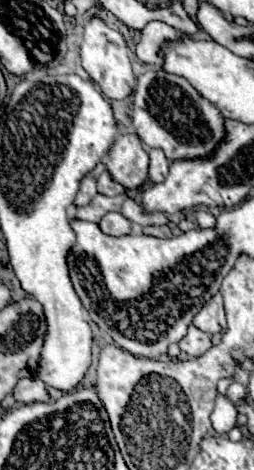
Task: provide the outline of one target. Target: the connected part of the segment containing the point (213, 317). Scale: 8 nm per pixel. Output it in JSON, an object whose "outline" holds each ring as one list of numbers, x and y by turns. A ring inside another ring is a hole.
{"outline":[[216,294,210,302,204,304,204,308,196,314,194,326,208,334,218,334,226,330,226,314,222,306,222,294]]}

